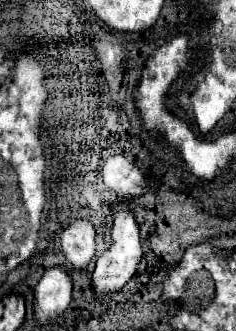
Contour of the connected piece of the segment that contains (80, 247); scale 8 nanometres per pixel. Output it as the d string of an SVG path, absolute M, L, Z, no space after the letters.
M88 216L76 220L60 234L62 250L74 268L86 268L96 250L96 226Z

